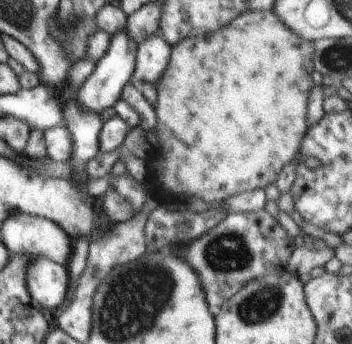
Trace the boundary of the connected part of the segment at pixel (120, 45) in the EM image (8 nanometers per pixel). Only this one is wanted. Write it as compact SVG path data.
M127 31L116 32L112 34L108 52L96 61L94 72L86 78L82 88L78 90L78 102L84 110L92 110L92 114L100 114L107 108L116 106L116 102L122 98L124 86L132 82L131 78L136 66L137 44L130 38Z

